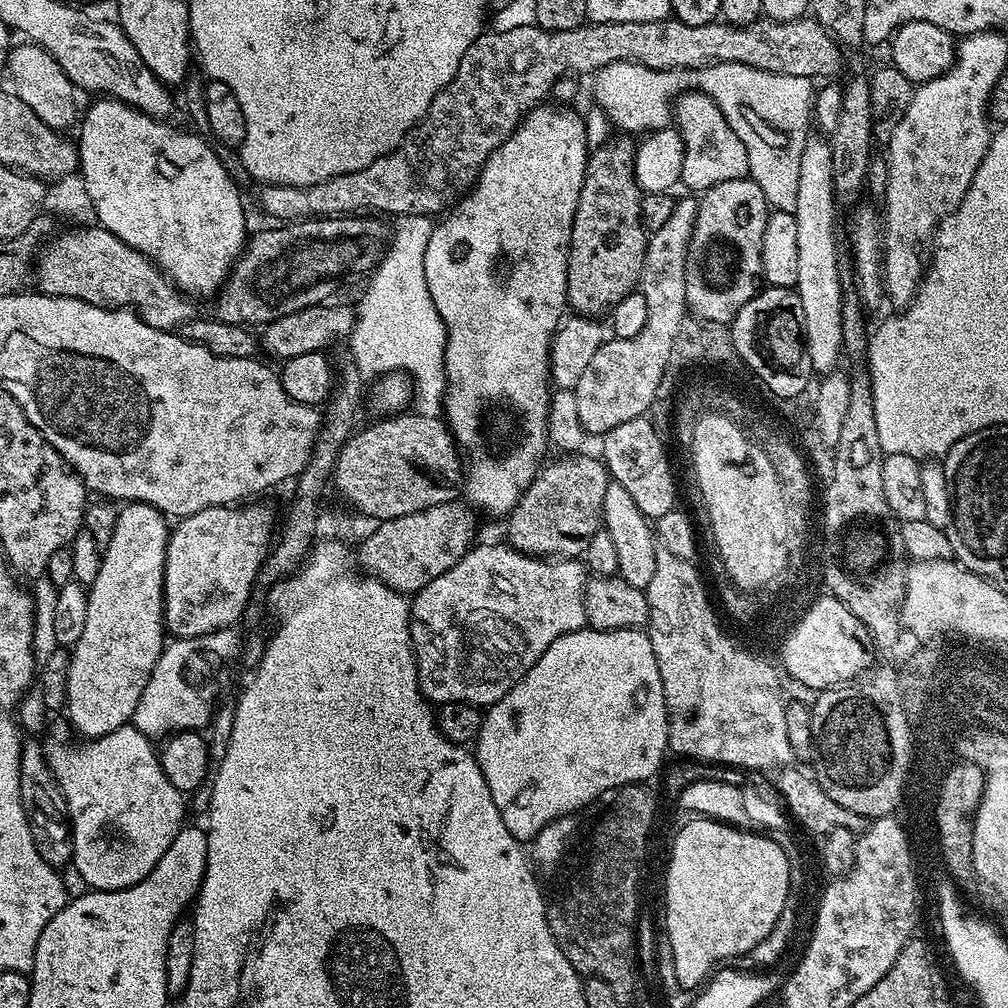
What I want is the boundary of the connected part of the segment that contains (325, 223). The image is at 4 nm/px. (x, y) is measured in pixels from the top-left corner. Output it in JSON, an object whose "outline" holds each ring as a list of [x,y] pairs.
{"outline":[[[353,214],[351,216],[333,216],[331,218],[305,218],[299,222],[288,222],[283,226],[272,226],[276,228],[264,228],[261,232],[251,233],[250,239],[247,241],[243,252],[236,258],[236,263],[232,265],[231,272],[228,273],[228,278],[224,282],[224,287],[220,289],[215,297],[216,303],[215,315],[222,322],[230,322],[231,324],[242,324],[245,326],[263,326],[268,324],[274,318],[282,318],[282,314],[294,314],[294,310],[302,310],[309,308],[315,304],[322,304],[333,299],[332,296],[339,290],[343,284],[348,284],[351,280],[356,280],[367,277],[369,274],[376,271],[379,263],[384,258],[385,252],[390,247],[390,228],[383,224],[383,219],[373,218],[368,214]]]}

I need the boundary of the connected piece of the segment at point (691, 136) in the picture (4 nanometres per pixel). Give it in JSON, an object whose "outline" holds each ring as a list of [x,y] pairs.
{"outline":[[[689,90],[675,101],[674,127],[684,143],[680,184],[688,187],[689,193],[702,194],[722,182],[743,180],[748,176],[746,146],[742,146],[742,138],[730,130],[730,122],[726,122],[722,110],[718,110],[712,97],[705,92]]]}

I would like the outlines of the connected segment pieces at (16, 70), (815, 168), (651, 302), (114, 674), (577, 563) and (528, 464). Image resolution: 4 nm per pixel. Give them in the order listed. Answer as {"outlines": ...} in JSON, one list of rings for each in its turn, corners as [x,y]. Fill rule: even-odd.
{"outlines":[[[[20,42],[8,53],[8,71],[7,75],[12,76],[11,87],[16,96],[46,122],[56,132],[64,132],[68,127],[77,123],[78,117],[82,112],[82,104],[76,101],[78,89],[76,85],[70,82],[70,78],[58,66],[58,62],[52,57],[45,48],[41,48],[35,42]]],[[[809,138],[804,142],[802,154],[798,157],[796,178],[796,211],[798,222],[798,282],[794,291],[802,302],[804,319],[804,351],[808,353],[808,363],[813,373],[827,374],[837,367],[836,359],[842,356],[842,282],[840,273],[840,252],[836,249],[836,208],[838,201],[832,191],[832,155],[830,146],[823,139]]],[[[692,196],[679,197],[674,210],[661,229],[648,237],[647,248],[644,251],[643,266],[640,271],[638,290],[646,300],[646,323],[640,334],[633,338],[607,339],[594,354],[593,360],[586,366],[585,372],[578,378],[578,386],[573,388],[578,398],[578,416],[582,418],[582,426],[587,435],[603,436],[619,423],[628,422],[631,418],[645,415],[651,402],[655,399],[658,384],[664,378],[668,368],[670,350],[680,329],[680,324],[687,315],[685,302],[685,264],[689,252],[689,240],[692,237],[694,222],[697,220],[699,201]]],[[[125,503],[120,508],[118,522],[114,526],[114,534],[110,537],[110,542],[103,545],[104,561],[100,564],[100,569],[96,572],[96,577],[92,580],[92,586],[88,591],[88,605],[86,606],[86,626],[82,629],[82,638],[78,638],[76,644],[71,645],[70,674],[68,675],[68,703],[66,705],[67,723],[73,729],[76,728],[88,740],[96,740],[100,736],[110,734],[118,730],[123,724],[131,721],[134,710],[138,706],[138,698],[142,698],[142,690],[146,690],[146,682],[150,682],[150,674],[158,662],[158,658],[164,652],[166,643],[166,629],[164,626],[164,567],[166,566],[166,546],[168,545],[168,534],[170,531],[169,521],[164,513],[159,512],[153,504]]],[[[477,543],[471,547],[464,557],[454,566],[451,566],[445,573],[434,577],[425,588],[415,593],[410,604],[410,627],[412,629],[412,651],[416,654],[416,673],[420,683],[420,693],[424,699],[433,705],[449,704],[450,702],[462,702],[463,704],[474,704],[487,706],[498,702],[512,689],[512,685],[520,681],[538,658],[554,642],[554,638],[562,638],[571,632],[579,632],[588,623],[586,618],[586,606],[584,605],[584,585],[586,583],[586,568],[579,559],[548,559],[529,556],[518,549],[501,544]]],[[[545,102],[537,104],[524,115],[523,120],[516,129],[510,134],[510,138],[506,138],[506,142],[502,142],[502,146],[498,146],[498,150],[494,150],[488,156],[488,160],[482,166],[480,176],[477,178],[476,183],[468,189],[467,193],[456,201],[454,207],[443,217],[444,220],[441,224],[437,223],[433,227],[430,234],[430,242],[426,246],[426,286],[430,286],[430,298],[434,298],[434,306],[438,310],[438,314],[442,318],[442,322],[448,331],[448,341],[446,342],[446,350],[444,351],[444,373],[448,379],[448,388],[444,392],[444,406],[442,409],[443,419],[446,421],[448,429],[452,431],[452,436],[456,439],[456,443],[462,453],[463,463],[466,465],[466,471],[462,476],[462,496],[465,501],[473,509],[481,512],[489,512],[492,516],[507,517],[509,512],[523,496],[523,492],[527,490],[535,479],[537,473],[540,472],[542,465],[545,463],[544,451],[550,448],[550,441],[548,438],[548,407],[552,405],[552,398],[554,395],[553,385],[550,383],[550,371],[548,368],[548,355],[552,353],[552,338],[556,335],[557,328],[562,323],[562,317],[566,312],[566,305],[568,303],[568,247],[572,241],[572,223],[574,222],[574,214],[578,210],[578,198],[582,194],[582,182],[586,174],[586,166],[588,165],[588,157],[590,155],[590,145],[587,140],[587,130],[585,128],[585,117],[576,112],[571,112],[571,107],[561,106],[556,102]]]]}

